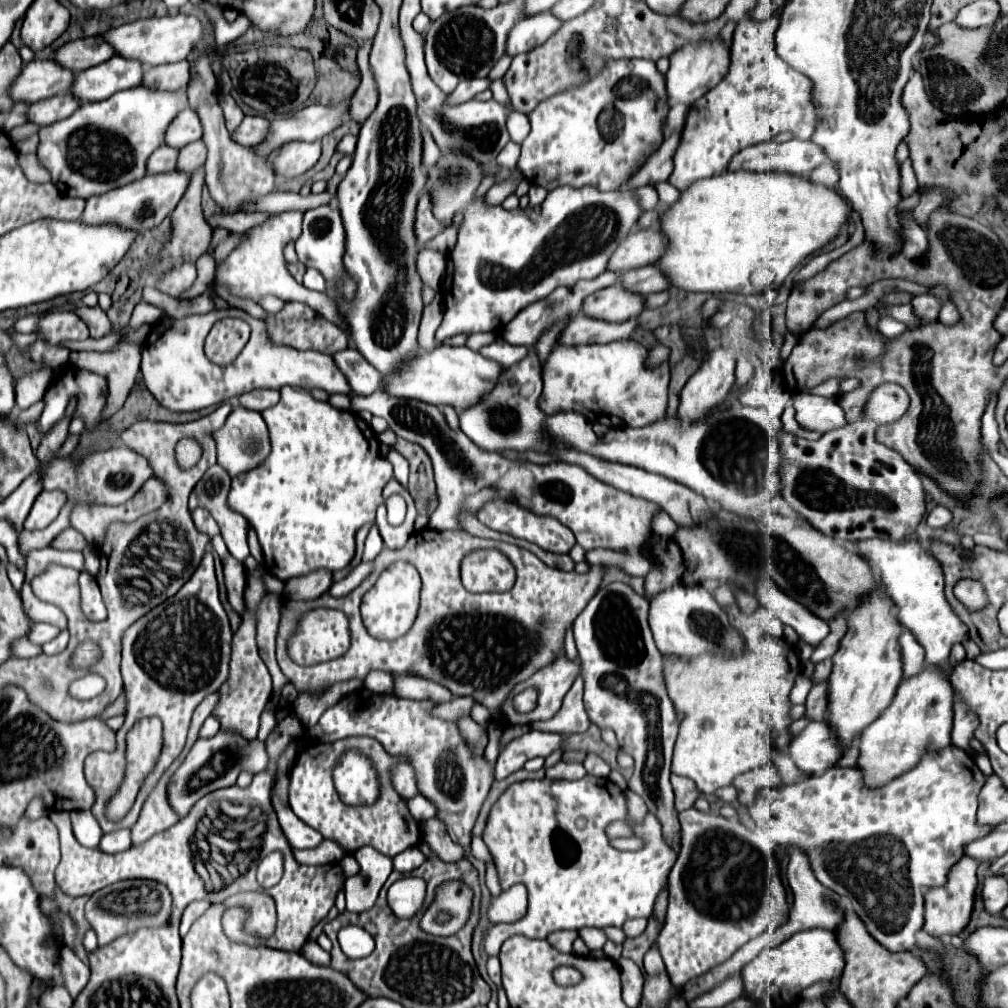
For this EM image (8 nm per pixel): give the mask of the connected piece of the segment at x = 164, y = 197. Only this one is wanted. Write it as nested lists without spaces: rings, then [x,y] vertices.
[[[167,172],[167,174],[145,174],[145,178],[131,182],[127,186],[121,186],[117,190],[109,190],[109,194],[101,196],[91,196],[87,200],[85,212],[83,212],[83,222],[89,224],[103,224],[103,222],[117,222],[121,226],[129,226],[137,232],[143,232],[147,228],[153,228],[163,222],[165,216],[169,216],[179,200],[183,198],[187,186],[189,186],[191,174],[185,172]]]

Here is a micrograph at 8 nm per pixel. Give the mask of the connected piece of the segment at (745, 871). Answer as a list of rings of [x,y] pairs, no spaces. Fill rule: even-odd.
[[[697,808],[683,810],[679,820],[683,826],[681,850],[669,874],[669,906],[665,926],[655,938],[655,946],[675,988],[683,988],[691,978],[699,978],[711,968],[723,964],[743,944],[757,938],[767,928],[781,926],[789,914],[781,880],[765,876],[765,870],[769,868],[769,858],[757,846],[757,836],[753,830],[737,820],[729,820],[711,812],[701,812]]]

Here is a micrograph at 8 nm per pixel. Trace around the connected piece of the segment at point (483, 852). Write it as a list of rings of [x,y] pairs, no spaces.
[[[475,836],[475,838],[473,838],[473,842],[471,842],[471,854],[473,854],[475,858],[483,860],[483,862],[491,860],[491,854],[489,854],[489,850],[487,850],[487,846],[485,846],[485,842],[483,842],[481,836]]]

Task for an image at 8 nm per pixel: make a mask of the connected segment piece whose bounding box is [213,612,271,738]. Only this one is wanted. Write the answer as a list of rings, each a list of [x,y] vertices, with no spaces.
[[[251,612],[243,616],[243,624],[233,635],[231,649],[229,678],[219,690],[221,700],[217,708],[213,710],[213,714],[219,718],[221,730],[233,730],[245,738],[255,738],[259,730],[261,712],[265,710],[271,698],[271,678],[269,678],[267,666],[263,664],[259,655],[256,642],[256,620],[253,620]]]

